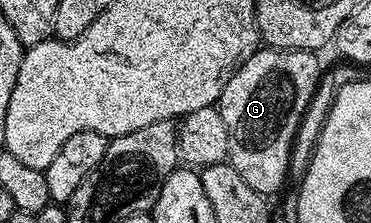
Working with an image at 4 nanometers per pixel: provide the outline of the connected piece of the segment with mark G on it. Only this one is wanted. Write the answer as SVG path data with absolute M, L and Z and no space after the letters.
M260 47L257 53L249 52L244 60L236 66L234 75L222 91L218 108L226 123L228 132L228 161L250 183L255 193L269 195L279 194L284 181L289 180L289 166L293 141L296 138L300 121L307 111L316 87L320 82L322 70L315 52L306 49L270 49Z

